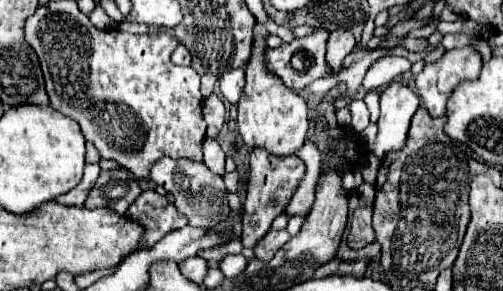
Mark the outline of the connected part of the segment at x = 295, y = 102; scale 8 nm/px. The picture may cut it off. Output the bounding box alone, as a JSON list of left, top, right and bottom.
[238,36,308,156]

